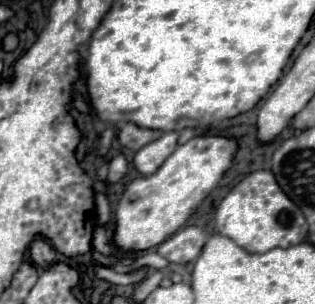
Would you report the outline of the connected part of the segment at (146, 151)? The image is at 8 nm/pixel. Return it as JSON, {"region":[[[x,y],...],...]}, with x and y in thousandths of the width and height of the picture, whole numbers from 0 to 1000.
{"region":[[[527,434],[502,461],[444,487],[425,513],[425,546],[444,572],[483,572],[565,487],[565,434]]]}

